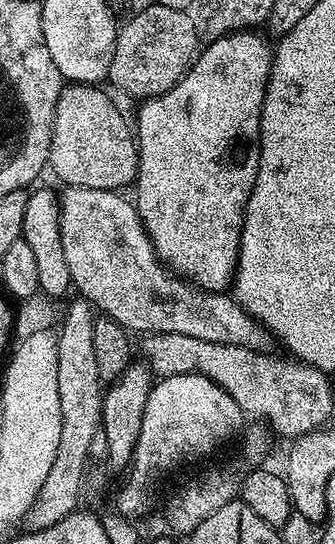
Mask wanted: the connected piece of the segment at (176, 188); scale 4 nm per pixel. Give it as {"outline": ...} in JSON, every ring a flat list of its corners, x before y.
{"outline":[[241,31,209,40,209,45,205,49,203,46,188,66,182,80,162,95,141,100,136,121,134,117,134,136,140,155,134,182,136,210,157,257,177,277,183,277,201,289,227,290,240,254,244,204,250,199,256,182,260,116,274,52,273,46,264,42,265,34,261,33]]}

